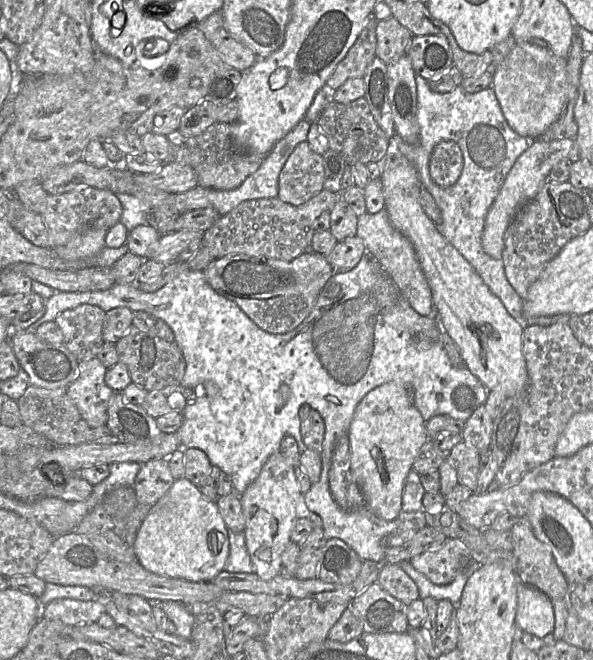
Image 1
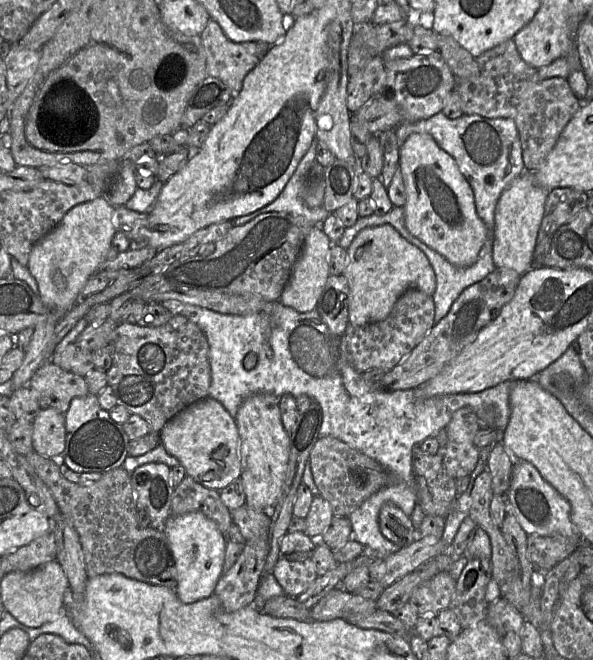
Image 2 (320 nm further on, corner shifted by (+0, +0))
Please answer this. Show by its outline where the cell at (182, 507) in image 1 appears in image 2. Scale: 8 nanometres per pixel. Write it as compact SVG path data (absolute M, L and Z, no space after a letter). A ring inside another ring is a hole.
M201 512L171 515L163 526L171 547L178 573L175 592L185 604L194 603L214 594L218 580L223 575L226 538L217 524Z

